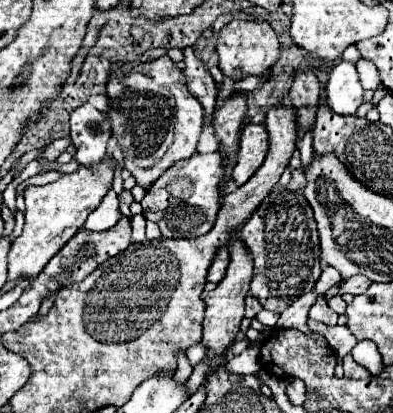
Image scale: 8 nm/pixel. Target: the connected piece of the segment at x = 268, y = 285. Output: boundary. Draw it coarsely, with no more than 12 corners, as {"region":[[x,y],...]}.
{"region":[[277,189],[239,229],[249,295],[281,313],[313,291],[319,233],[301,193]]}

